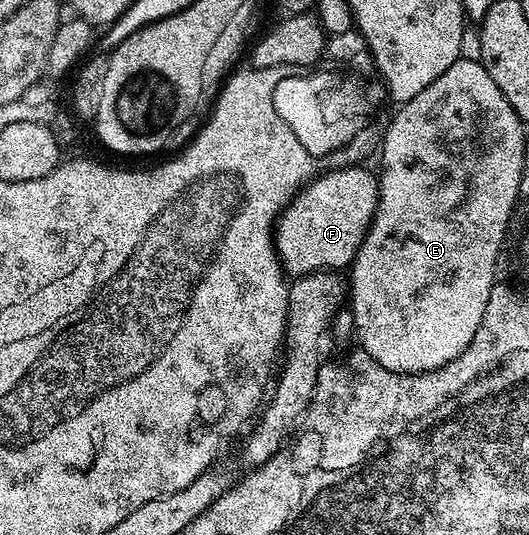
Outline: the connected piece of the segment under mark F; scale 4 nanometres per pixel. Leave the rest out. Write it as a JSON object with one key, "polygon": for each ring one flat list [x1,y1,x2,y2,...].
{"polygon":[[355,164,346,169,321,172,284,210,274,229,274,244,289,278,321,271,340,271,343,265,344,268,351,266,372,225,380,194,377,174,360,168,364,167]]}

